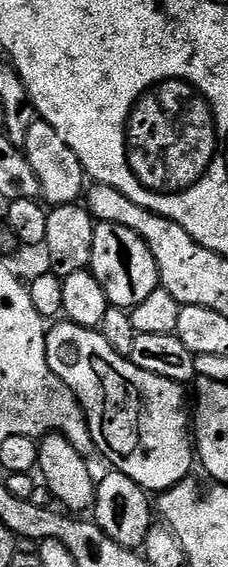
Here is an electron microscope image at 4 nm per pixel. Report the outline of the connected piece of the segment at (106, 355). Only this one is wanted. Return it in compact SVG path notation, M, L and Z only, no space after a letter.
M69 320L55 321L47 329L46 359L51 372L64 380L82 405L95 451L99 455L102 453L117 473L128 476L147 492L170 490L177 482L185 482L191 477L190 469L196 466L196 446L188 425L186 394L182 391L185 389L179 383L144 372L144 368L136 368L136 364L132 364L127 355L116 352L116 348L112 348L97 329Z

